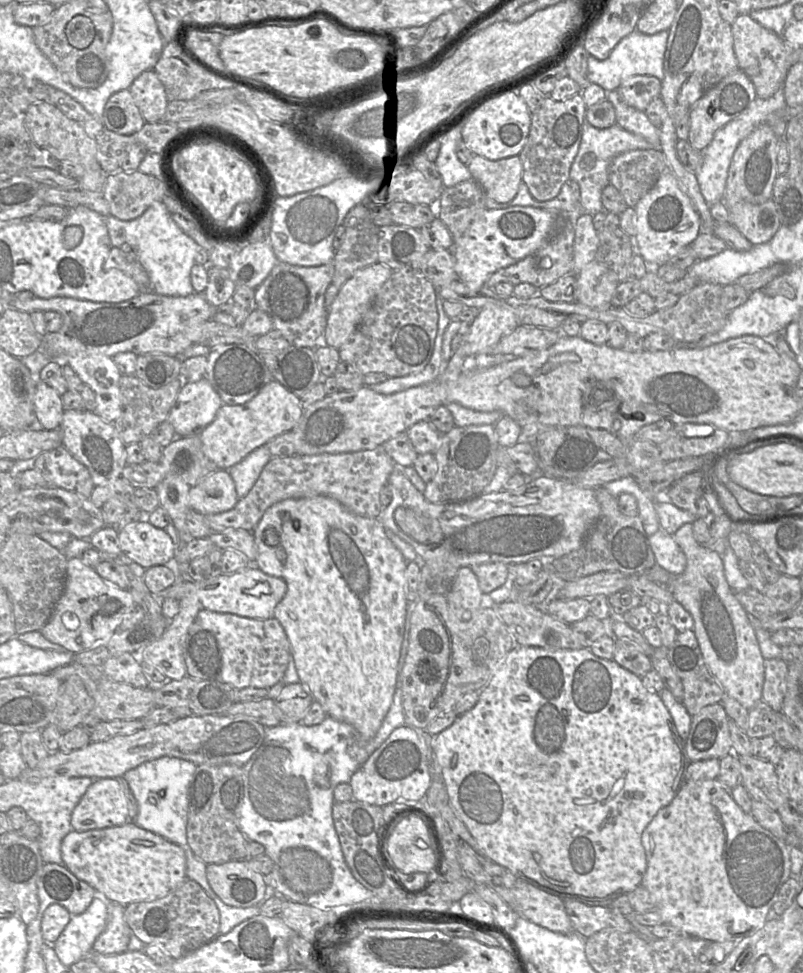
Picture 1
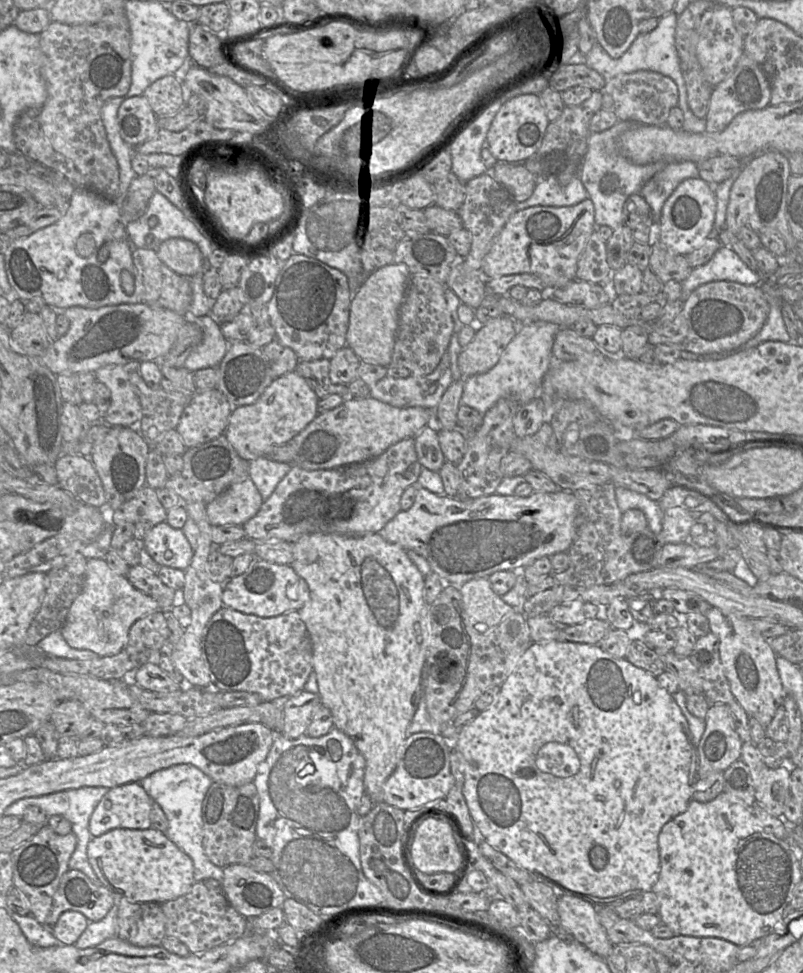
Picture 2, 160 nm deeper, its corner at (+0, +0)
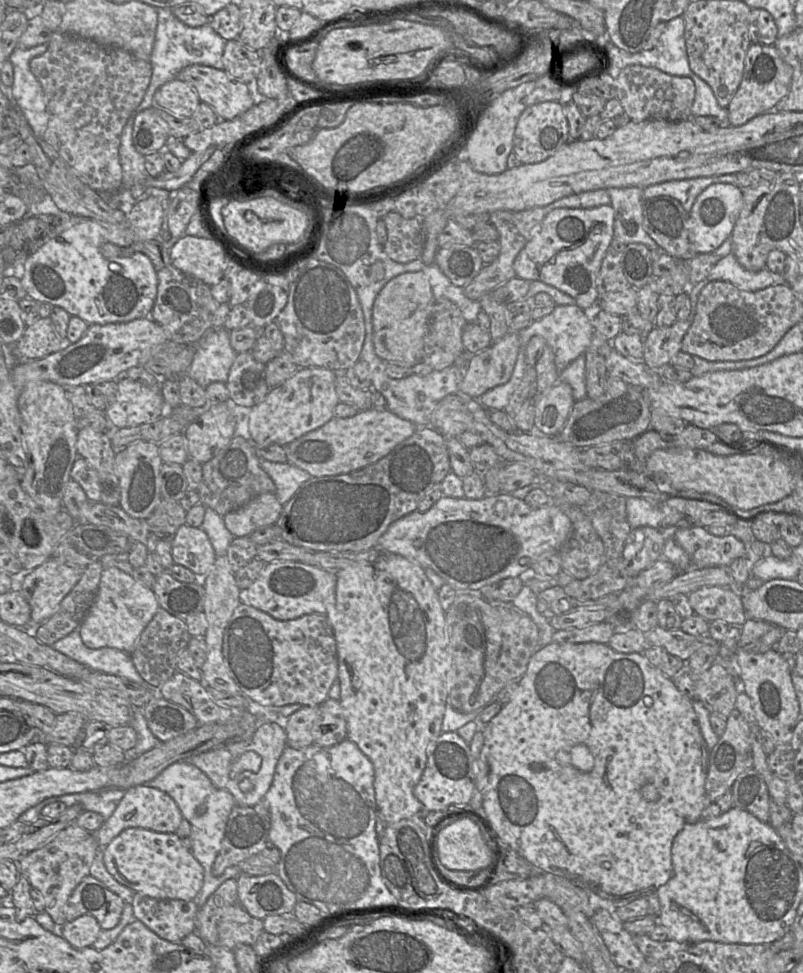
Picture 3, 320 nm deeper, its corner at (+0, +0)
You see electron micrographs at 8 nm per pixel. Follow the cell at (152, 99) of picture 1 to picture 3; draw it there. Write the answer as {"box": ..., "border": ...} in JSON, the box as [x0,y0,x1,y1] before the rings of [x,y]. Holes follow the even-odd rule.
{"box":[153,78,200,119],"border":[[[175,78],[156,91],[153,108],[166,110],[178,119],[185,119],[193,116],[200,103],[193,86]]]}

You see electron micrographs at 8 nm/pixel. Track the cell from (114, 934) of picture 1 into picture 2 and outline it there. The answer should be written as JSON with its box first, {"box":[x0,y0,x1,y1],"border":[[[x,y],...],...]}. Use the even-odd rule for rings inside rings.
{"box":[118,897,166,946],"border":[[[122,897],[118,904],[118,938],[135,946],[158,946],[166,936],[166,917],[159,903],[132,903]]]}

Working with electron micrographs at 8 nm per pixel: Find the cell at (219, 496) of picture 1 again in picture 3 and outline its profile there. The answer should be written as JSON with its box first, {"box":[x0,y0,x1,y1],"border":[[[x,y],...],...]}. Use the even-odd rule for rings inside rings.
{"box":[224,494,282,537],"border":[[[260,494],[242,507],[225,514],[224,524],[234,537],[247,537],[257,529],[275,525],[282,507],[275,494]]]}

